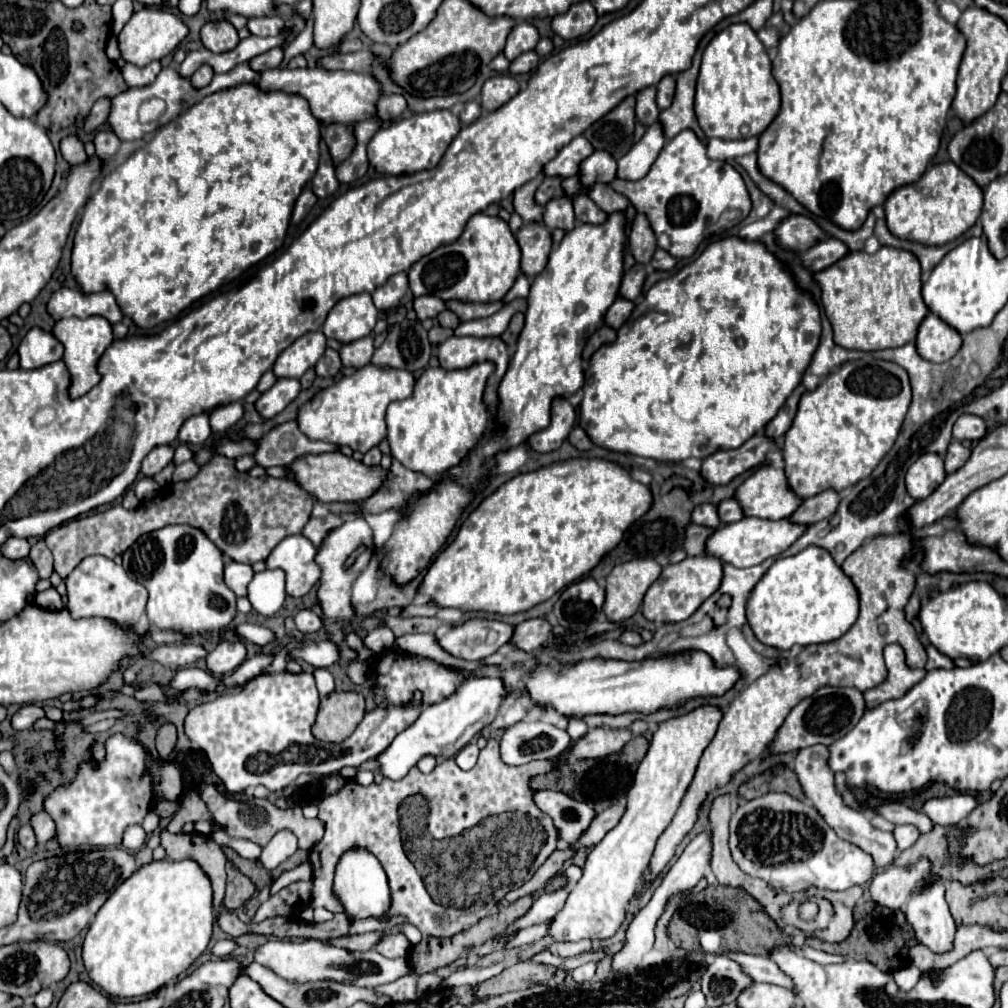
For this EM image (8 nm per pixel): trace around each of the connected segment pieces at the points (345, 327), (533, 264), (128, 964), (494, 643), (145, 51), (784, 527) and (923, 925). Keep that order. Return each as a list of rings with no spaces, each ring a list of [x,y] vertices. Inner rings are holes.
[[[367,292],[343,298],[329,312],[321,332],[327,338],[335,338],[341,344],[355,342],[373,332],[379,310],[373,306],[373,300]]]
[[[527,224],[523,226],[517,234],[517,244],[521,248],[521,272],[527,278],[537,276],[547,260],[549,260],[549,252],[551,252],[551,234],[547,232],[547,228],[543,224]]]
[[[191,858],[151,860],[149,864],[137,868],[133,876],[127,878],[109,896],[109,900],[101,906],[95,920],[91,922],[83,942],[83,962],[89,978],[111,996],[141,998],[185,972],[205,952],[211,940],[213,922],[215,914],[211,880],[199,862]]]
[[[471,618],[459,626],[453,626],[445,636],[437,638],[437,644],[453,658],[477,662],[495,654],[511,640],[511,634],[513,626],[505,622]]]
[[[143,8],[135,12],[131,20],[125,24],[125,28],[121,30],[119,50],[127,62],[137,66],[147,66],[149,62],[161,60],[163,56],[169,56],[171,52],[175,52],[177,46],[187,38],[187,34],[189,34],[189,28],[179,16],[159,8]]]
[[[743,518],[739,522],[717,528],[715,534],[709,538],[705,552],[721,558],[721,562],[729,562],[729,564],[733,564],[737,568],[747,568],[747,566],[761,564],[763,560],[767,560],[771,556],[783,554],[797,538],[801,538],[805,534],[807,528],[809,528],[807,524],[795,524],[795,522],[787,520],[787,518],[783,518],[783,520]]]
[[[927,876],[925,882],[931,882],[931,886],[923,888],[919,882],[913,888],[905,916],[907,916],[907,922],[915,930],[915,938],[919,944],[927,946],[935,954],[945,954],[945,952],[953,950],[953,938],[955,938],[955,922],[951,918],[947,902],[945,902],[945,884],[943,884],[943,880],[939,880],[935,876]]]

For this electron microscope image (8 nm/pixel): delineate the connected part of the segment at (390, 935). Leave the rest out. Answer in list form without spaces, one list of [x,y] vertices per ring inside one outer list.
[[[387,932],[375,950],[387,958],[405,957],[409,950],[409,940],[401,932]]]

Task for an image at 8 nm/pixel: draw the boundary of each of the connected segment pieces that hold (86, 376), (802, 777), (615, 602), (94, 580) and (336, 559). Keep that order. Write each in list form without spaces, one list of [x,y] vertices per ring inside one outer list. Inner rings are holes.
[[[89,316],[89,318],[61,318],[55,320],[51,334],[65,346],[65,356],[63,362],[69,370],[71,376],[71,384],[67,388],[67,396],[71,400],[87,394],[93,386],[99,384],[101,374],[97,372],[99,366],[99,358],[103,356],[103,352],[111,346],[113,342],[113,328],[111,322],[103,316]]]
[[[815,744],[815,746],[809,746],[809,748],[801,748],[797,752],[797,758],[795,758],[795,774],[797,774],[797,778],[799,778],[801,786],[803,786],[805,796],[813,802],[817,812],[837,832],[839,838],[843,838],[843,840],[859,846],[867,854],[871,854],[877,866],[891,866],[893,864],[895,848],[897,848],[893,832],[883,832],[883,830],[873,828],[871,820],[869,820],[869,816],[865,812],[853,810],[851,806],[847,806],[843,802],[843,798],[837,794],[837,788],[835,788],[833,770],[829,766],[829,748],[827,746]]]
[[[637,558],[617,564],[607,576],[605,614],[613,622],[631,618],[643,604],[649,586],[659,578],[661,566],[653,558]]]
[[[105,556],[85,558],[73,570],[73,574],[69,574],[65,584],[67,584],[67,596],[69,596],[67,610],[71,612],[73,618],[101,616],[101,618],[111,618],[121,626],[135,626],[139,616],[145,612],[147,590],[139,582],[131,580],[123,570],[123,566],[115,564]]]
[[[349,516],[345,520],[345,524],[337,530],[333,530],[333,534],[329,534],[329,538],[323,542],[323,546],[319,548],[317,552],[317,564],[321,566],[323,570],[323,578],[321,578],[321,588],[319,588],[319,600],[321,600],[321,608],[327,616],[325,620],[325,630],[329,632],[331,640],[337,642],[337,644],[343,644],[343,626],[345,626],[345,620],[351,618],[353,614],[353,608],[351,608],[351,582],[353,578],[357,578],[365,566],[369,564],[369,558],[371,558],[371,542],[373,542],[373,534],[371,534],[371,528],[369,524],[365,522],[365,518],[357,518],[357,516]],[[365,544],[367,550],[357,558],[357,562],[345,570],[343,568],[343,562],[345,558],[357,548]]]

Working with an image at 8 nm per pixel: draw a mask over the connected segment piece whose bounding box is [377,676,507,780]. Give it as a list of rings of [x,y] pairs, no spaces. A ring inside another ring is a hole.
[[[469,676],[465,678],[451,696],[445,700],[425,706],[421,712],[421,718],[409,726],[409,730],[401,732],[389,750],[377,758],[381,762],[381,772],[387,778],[401,780],[411,766],[419,762],[419,758],[433,754],[433,756],[443,756],[443,758],[453,758],[463,746],[469,744],[473,736],[477,736],[485,726],[489,726],[495,716],[499,714],[503,702],[507,698],[507,686],[503,678],[491,678],[491,676]]]

